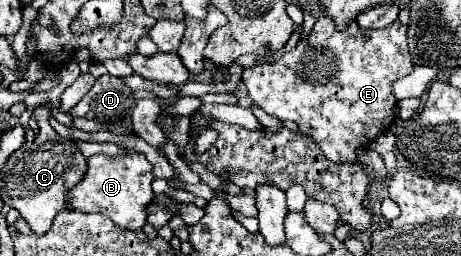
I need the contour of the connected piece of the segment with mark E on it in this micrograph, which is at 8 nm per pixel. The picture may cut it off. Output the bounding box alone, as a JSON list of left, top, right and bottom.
[241,16,413,164]

